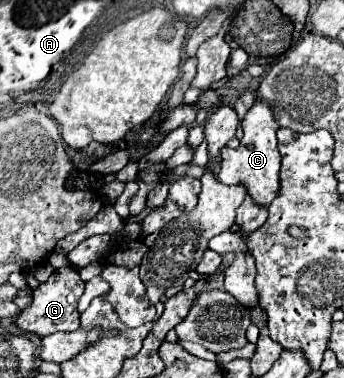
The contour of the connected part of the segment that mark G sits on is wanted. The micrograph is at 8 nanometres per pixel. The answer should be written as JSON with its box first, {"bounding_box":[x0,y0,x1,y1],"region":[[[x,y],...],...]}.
{"bounding_box":[17,266,85,338],"region":[[[71,266],[67,268],[59,268],[55,270],[47,282],[39,284],[39,288],[35,288],[33,292],[33,304],[29,308],[25,308],[19,318],[17,318],[17,326],[23,332],[33,332],[39,334],[41,338],[53,332],[73,332],[79,328],[79,312],[77,312],[77,302],[83,294],[85,282],[81,280],[79,272]]]}

